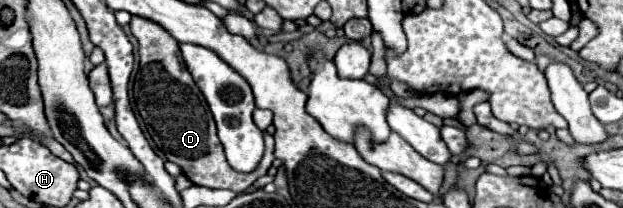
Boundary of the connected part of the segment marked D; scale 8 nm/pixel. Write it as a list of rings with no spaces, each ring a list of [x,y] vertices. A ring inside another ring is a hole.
[[[141,16],[131,18],[131,32],[139,40],[139,60],[141,60],[141,90],[135,96],[137,110],[157,144],[165,160],[171,160],[183,168],[183,174],[197,186],[207,188],[229,188],[241,192],[249,188],[255,180],[265,175],[275,160],[275,141],[272,135],[263,131],[264,154],[255,172],[235,172],[217,148],[217,128],[209,106],[197,88],[191,72],[179,56],[179,42],[159,28],[153,20],[143,20]]]

